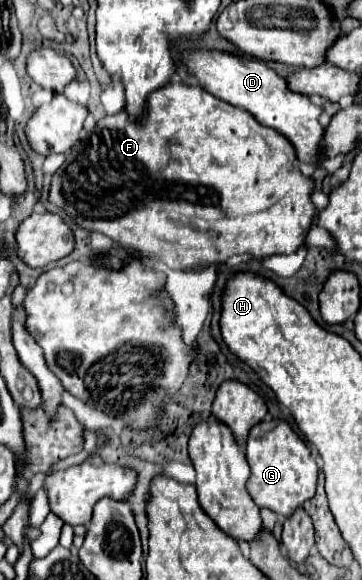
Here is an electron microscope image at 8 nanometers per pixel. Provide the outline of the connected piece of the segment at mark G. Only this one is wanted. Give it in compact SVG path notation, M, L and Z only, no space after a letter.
M275 422L253 426L247 440L247 462L251 468L247 490L259 508L269 508L287 518L313 498L319 468L307 444L291 430L291 426L275 426Z

